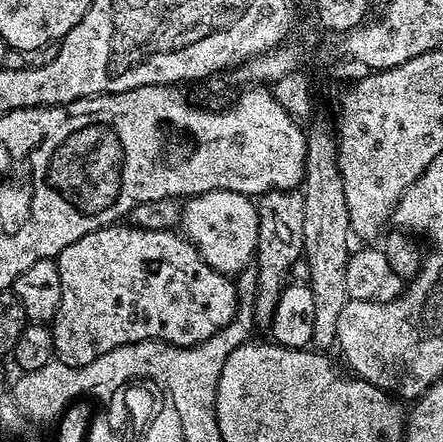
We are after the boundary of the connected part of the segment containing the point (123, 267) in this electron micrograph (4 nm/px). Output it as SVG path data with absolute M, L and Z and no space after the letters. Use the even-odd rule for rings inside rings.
M111 225L101 227L99 231L90 231L80 241L72 241L59 255L56 262L60 269L60 285L62 286L62 296L60 297L60 309L56 313L52 324L54 333L54 354L57 362L68 365L69 367L83 367L108 353L117 347L123 347L126 343L145 343L148 339L159 341L186 341L191 344L202 343L210 339L218 331L223 331L230 323L235 322L238 311L238 291L234 288L233 278L221 275L216 269L212 269L200 257L197 249L191 245L189 239L173 230L168 231L145 231L139 227L129 225Z

